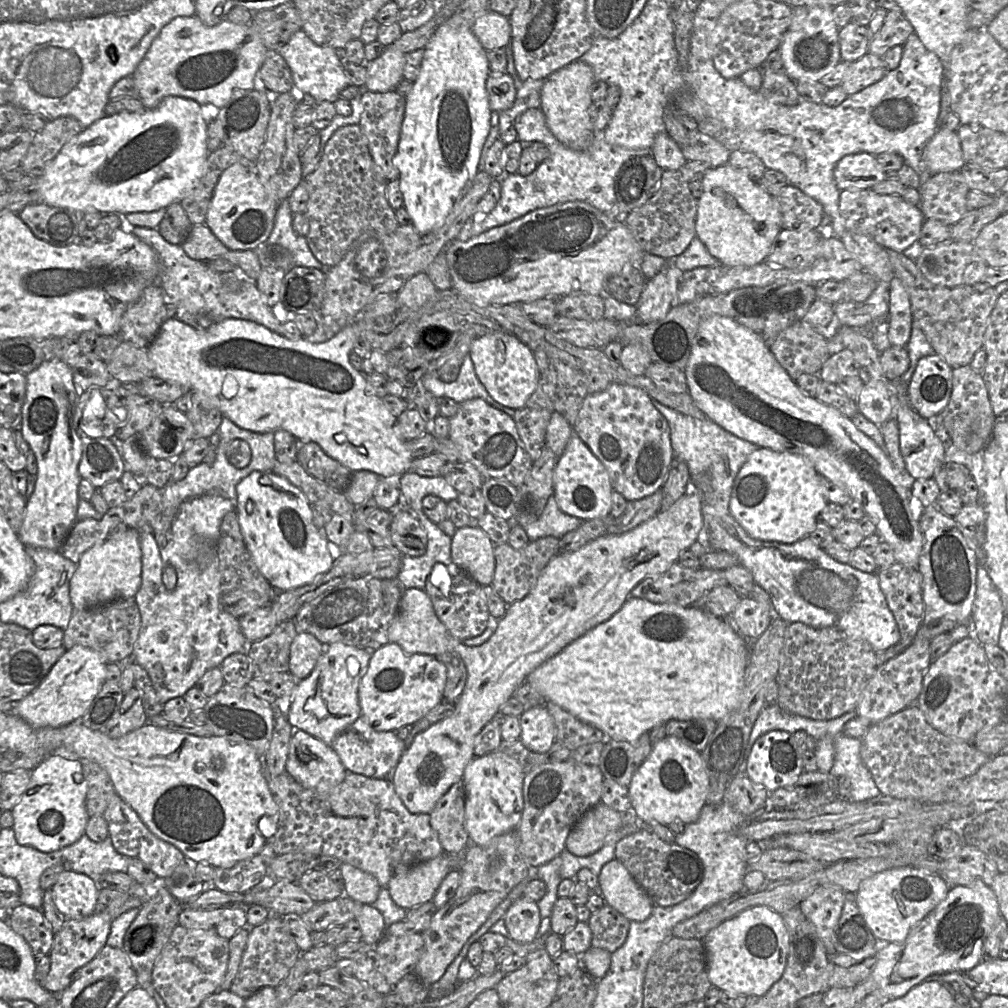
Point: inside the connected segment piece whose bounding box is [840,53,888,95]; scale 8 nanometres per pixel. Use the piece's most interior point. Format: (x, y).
(869, 69)

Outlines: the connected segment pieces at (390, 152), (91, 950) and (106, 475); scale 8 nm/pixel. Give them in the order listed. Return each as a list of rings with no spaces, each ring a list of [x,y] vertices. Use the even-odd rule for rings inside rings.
[[[363,90],[361,101],[363,111],[358,124],[368,140],[371,157],[387,181],[398,179],[399,170],[394,165],[394,156],[397,152],[401,126],[404,119],[406,97],[401,96],[394,90],[382,93]]]
[[[95,912],[83,919],[66,919],[62,928],[54,936],[49,952],[50,970],[41,982],[44,989],[59,995],[70,984],[74,973],[90,962],[106,945],[113,919],[108,913]]]
[[[79,429],[82,454],[78,472],[95,488],[117,481],[124,472],[123,459],[111,438],[91,438]]]

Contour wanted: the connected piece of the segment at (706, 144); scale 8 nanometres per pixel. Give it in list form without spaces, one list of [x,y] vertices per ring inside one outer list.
[[[698,128],[689,133],[688,145],[680,146],[687,161],[702,161],[712,168],[728,163],[730,151]]]

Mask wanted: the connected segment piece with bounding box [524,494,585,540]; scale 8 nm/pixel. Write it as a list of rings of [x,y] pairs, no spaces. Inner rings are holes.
[[[552,494],[539,518],[524,527],[530,540],[545,536],[561,538],[567,532],[576,529],[582,522],[578,517],[563,512]]]

